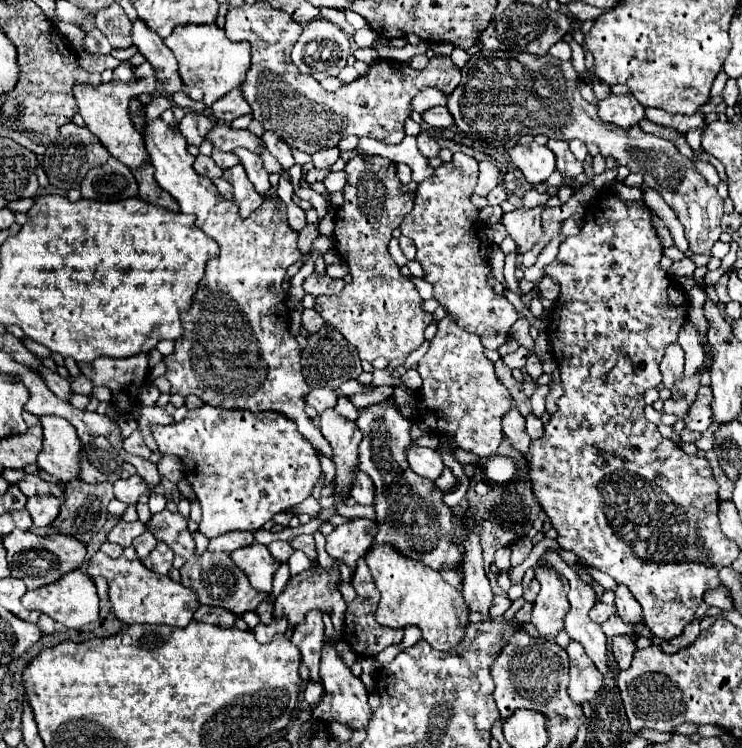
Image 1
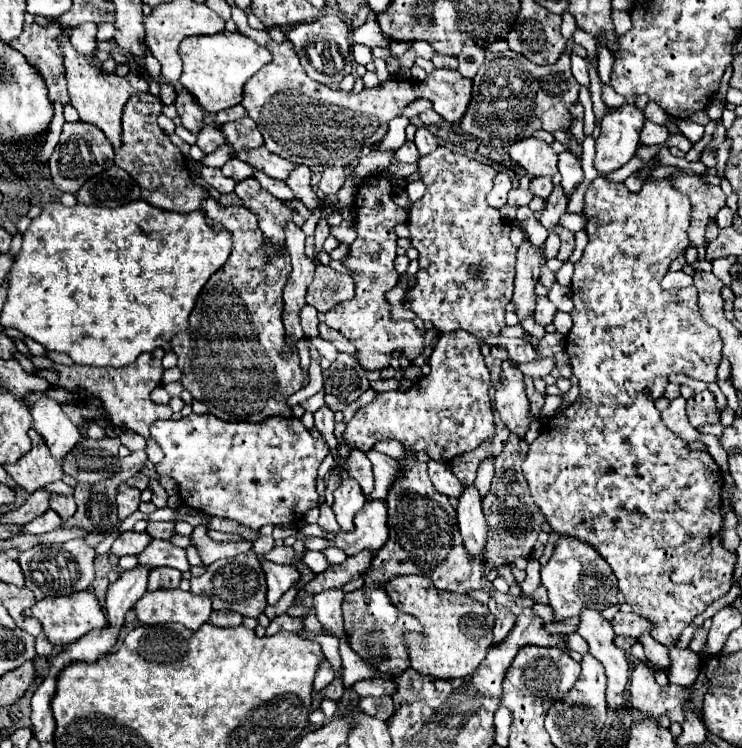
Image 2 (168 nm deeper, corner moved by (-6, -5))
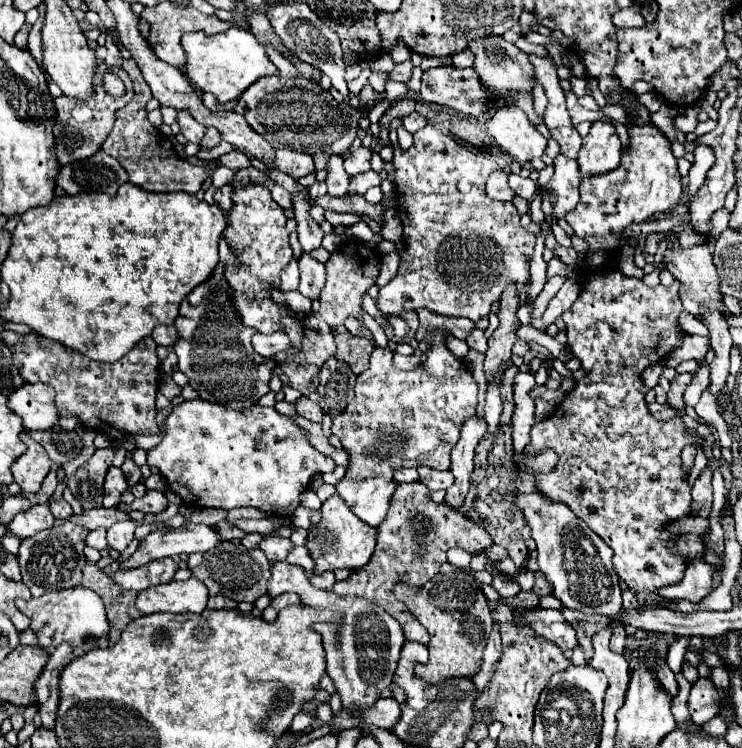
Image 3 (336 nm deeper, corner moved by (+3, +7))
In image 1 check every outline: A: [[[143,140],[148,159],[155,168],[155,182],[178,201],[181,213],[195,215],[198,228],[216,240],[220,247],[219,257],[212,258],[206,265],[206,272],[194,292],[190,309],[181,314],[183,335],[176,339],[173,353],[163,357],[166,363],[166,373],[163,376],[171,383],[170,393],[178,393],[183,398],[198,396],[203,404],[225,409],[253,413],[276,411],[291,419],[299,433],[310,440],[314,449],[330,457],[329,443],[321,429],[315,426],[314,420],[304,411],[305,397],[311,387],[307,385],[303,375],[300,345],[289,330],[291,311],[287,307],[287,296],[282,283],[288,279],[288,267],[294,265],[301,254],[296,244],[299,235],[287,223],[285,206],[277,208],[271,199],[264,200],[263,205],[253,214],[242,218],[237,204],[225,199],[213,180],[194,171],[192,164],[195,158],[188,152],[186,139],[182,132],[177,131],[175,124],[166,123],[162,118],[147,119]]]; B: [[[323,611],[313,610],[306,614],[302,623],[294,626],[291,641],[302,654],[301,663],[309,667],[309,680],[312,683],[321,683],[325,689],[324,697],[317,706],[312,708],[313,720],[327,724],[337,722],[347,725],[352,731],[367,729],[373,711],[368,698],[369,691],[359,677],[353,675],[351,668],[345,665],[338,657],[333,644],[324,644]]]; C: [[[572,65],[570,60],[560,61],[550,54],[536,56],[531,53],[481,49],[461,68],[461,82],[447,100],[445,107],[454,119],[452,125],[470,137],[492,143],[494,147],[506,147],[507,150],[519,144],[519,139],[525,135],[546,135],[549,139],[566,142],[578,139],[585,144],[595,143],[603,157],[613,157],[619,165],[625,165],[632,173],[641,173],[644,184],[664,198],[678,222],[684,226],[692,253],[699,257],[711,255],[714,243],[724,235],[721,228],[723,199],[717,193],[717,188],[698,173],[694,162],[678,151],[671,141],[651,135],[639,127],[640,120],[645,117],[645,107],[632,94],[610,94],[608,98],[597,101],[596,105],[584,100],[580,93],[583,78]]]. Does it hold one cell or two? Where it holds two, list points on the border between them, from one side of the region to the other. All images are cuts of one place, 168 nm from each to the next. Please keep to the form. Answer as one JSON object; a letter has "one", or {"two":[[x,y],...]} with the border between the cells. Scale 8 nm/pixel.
{"A":"one","B":{"two":[[325,644],[322,647],[318,664],[321,682]]},"C":{"two":[[597,104],[597,115],[603,121],[623,129],[637,125]]}}

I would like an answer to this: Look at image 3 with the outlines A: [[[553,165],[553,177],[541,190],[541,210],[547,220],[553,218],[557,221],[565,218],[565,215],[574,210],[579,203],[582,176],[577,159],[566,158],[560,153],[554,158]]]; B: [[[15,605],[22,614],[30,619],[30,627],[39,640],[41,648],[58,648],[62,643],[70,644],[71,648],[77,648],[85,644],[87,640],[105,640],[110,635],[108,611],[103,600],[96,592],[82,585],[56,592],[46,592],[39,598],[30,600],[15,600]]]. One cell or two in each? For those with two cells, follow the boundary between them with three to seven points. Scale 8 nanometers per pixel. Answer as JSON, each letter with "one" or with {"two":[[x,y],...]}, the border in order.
{"A":"one","B":"one"}

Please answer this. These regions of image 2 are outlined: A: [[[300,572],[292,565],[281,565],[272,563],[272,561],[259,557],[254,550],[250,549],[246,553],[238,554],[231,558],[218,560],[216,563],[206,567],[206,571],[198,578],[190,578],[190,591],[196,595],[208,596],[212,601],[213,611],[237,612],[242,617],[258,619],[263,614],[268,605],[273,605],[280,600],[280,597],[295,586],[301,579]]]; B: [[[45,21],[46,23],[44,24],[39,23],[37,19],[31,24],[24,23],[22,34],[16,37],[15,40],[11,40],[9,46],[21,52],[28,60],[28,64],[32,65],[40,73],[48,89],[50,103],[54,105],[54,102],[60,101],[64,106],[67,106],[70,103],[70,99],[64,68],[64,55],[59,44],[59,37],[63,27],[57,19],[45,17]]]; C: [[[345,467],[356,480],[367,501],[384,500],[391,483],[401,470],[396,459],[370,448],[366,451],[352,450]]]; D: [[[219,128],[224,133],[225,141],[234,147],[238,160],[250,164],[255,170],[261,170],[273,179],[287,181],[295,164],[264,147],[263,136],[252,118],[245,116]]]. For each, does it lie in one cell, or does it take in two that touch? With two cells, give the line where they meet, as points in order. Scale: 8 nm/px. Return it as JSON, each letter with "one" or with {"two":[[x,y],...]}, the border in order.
{"A":{"two":[[261,557],[259,564],[265,578],[265,600],[269,604]]},"B":"one","C":{"two":[[364,451],[363,454],[372,466],[374,483],[373,489],[367,497]]},"D":{"two":[[263,145],[242,147],[235,151]]}}

